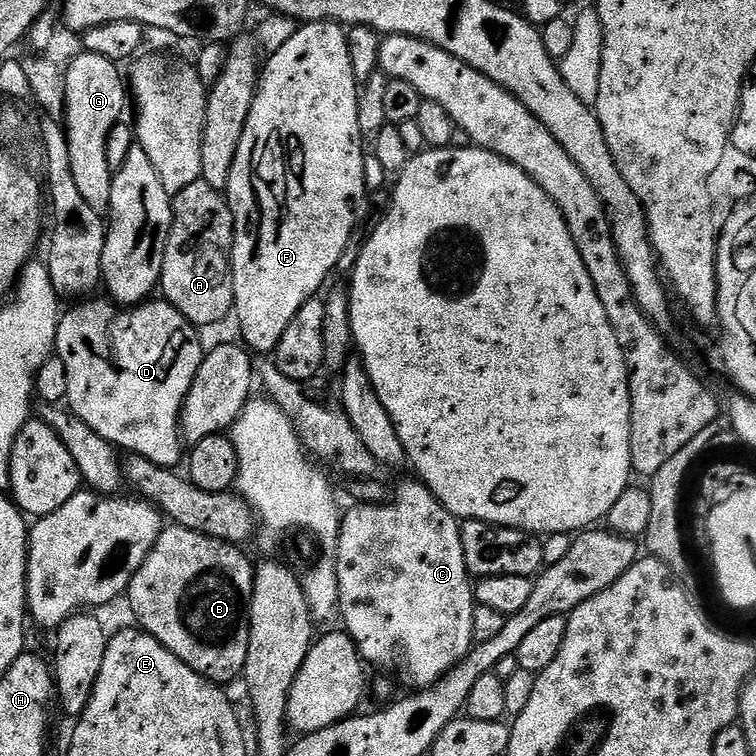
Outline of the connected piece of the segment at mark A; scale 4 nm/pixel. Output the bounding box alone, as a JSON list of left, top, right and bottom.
[158,178,236,324]

